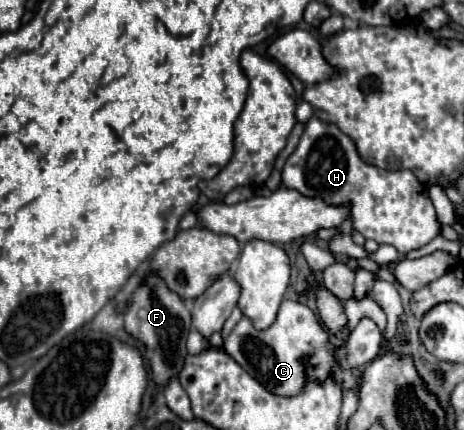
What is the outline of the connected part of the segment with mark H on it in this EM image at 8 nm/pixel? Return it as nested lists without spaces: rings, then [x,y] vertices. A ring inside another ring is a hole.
[[[311,118],[305,124],[305,132],[295,148],[295,152],[287,158],[283,166],[283,186],[299,190],[305,196],[319,196],[327,204],[343,204],[351,202],[351,220],[353,228],[359,230],[365,238],[371,238],[379,244],[391,244],[399,250],[399,254],[407,254],[429,244],[439,234],[439,220],[429,198],[429,188],[417,180],[417,176],[409,170],[381,170],[377,166],[365,164],[355,148],[355,142],[343,134],[335,124],[321,122],[319,118]]]

